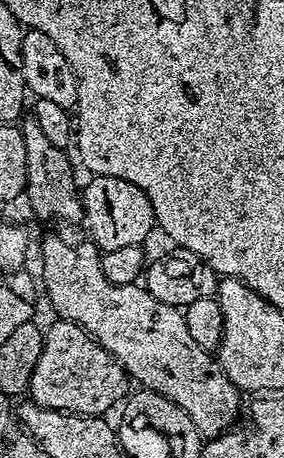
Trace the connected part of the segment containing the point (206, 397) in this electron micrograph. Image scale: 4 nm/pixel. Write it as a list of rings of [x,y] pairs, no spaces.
[[[61,238],[47,239],[41,246],[41,278],[45,281],[45,294],[58,319],[87,331],[124,368],[126,375],[137,381],[138,387],[153,390],[179,404],[179,408],[191,416],[195,428],[206,439],[224,434],[238,421],[237,413],[243,410],[242,391],[225,375],[220,361],[210,351],[195,344],[191,332],[187,332],[184,313],[178,307],[163,304],[163,300],[155,300],[144,285],[111,284],[103,276],[101,254],[92,241],[85,240],[82,246],[72,246]]]

